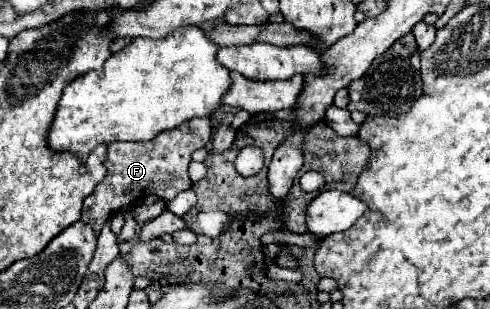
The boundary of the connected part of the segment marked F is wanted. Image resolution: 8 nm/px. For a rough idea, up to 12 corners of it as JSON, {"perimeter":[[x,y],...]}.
{"perimeter":[[210,118],[186,120],[146,144],[114,142],[106,178],[82,222],[106,220],[144,196],[174,200],[192,186],[192,152]]}

